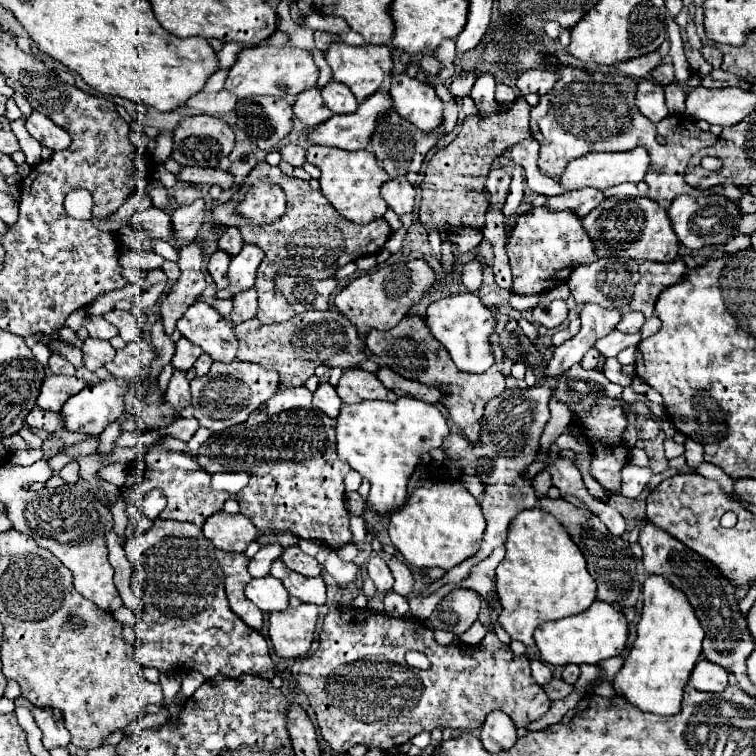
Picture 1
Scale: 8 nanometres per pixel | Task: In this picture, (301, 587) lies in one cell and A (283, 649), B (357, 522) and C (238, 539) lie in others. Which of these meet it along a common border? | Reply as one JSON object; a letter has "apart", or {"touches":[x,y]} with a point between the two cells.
{"A":{"touches":[310,603]},"B":"apart","C":"apart"}

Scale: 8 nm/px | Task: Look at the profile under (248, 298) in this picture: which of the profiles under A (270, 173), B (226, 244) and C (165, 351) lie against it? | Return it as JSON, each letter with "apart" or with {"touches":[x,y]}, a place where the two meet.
{"A":{"touches":[257,301]},"B":"apart","C":"apart"}

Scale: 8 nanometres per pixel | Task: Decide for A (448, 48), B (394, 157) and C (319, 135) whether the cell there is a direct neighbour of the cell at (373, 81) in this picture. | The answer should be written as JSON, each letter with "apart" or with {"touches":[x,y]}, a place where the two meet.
{"A":"apart","B":"apart","C":{"touches":[369,95]}}

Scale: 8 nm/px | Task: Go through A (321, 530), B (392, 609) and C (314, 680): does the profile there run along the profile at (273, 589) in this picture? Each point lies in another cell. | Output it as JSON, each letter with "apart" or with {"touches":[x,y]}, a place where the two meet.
{"A":"apart","B":"apart","C":"apart"}

